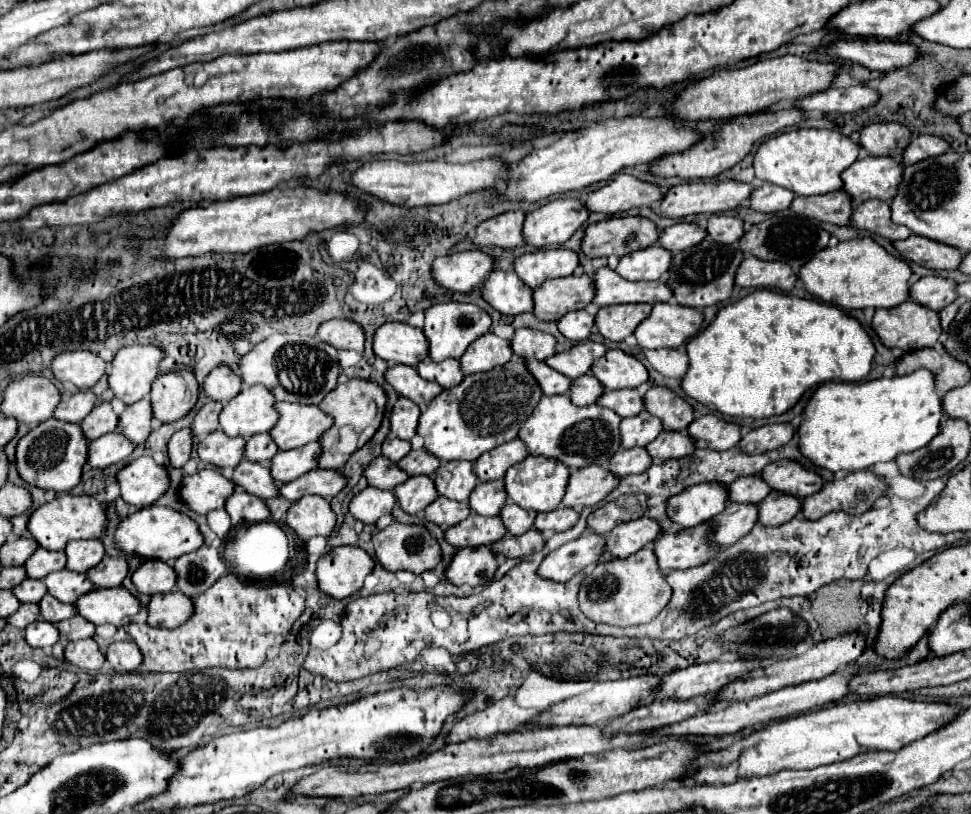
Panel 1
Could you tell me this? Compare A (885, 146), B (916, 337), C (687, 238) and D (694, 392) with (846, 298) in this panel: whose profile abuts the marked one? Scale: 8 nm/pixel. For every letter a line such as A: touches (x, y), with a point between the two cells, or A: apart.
A: apart
B: touches (893, 306)
C: apart
D: touches (831, 304)

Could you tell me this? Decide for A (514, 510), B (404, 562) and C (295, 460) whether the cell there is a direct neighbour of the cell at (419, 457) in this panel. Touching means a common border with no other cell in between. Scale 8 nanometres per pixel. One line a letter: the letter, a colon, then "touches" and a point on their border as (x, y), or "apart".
A: apart
B: apart
C: apart

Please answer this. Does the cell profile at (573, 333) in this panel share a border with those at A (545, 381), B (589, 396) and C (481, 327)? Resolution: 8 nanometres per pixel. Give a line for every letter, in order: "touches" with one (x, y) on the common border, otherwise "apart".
A: apart
B: apart
C: apart

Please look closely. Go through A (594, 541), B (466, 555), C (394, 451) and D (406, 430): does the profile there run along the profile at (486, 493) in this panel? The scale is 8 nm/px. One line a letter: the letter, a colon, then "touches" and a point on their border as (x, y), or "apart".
A: apart
B: apart
C: apart
D: apart

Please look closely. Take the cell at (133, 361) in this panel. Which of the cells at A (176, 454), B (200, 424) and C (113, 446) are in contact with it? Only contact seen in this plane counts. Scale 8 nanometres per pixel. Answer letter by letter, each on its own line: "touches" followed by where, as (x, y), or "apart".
A: apart
B: apart
C: apart

